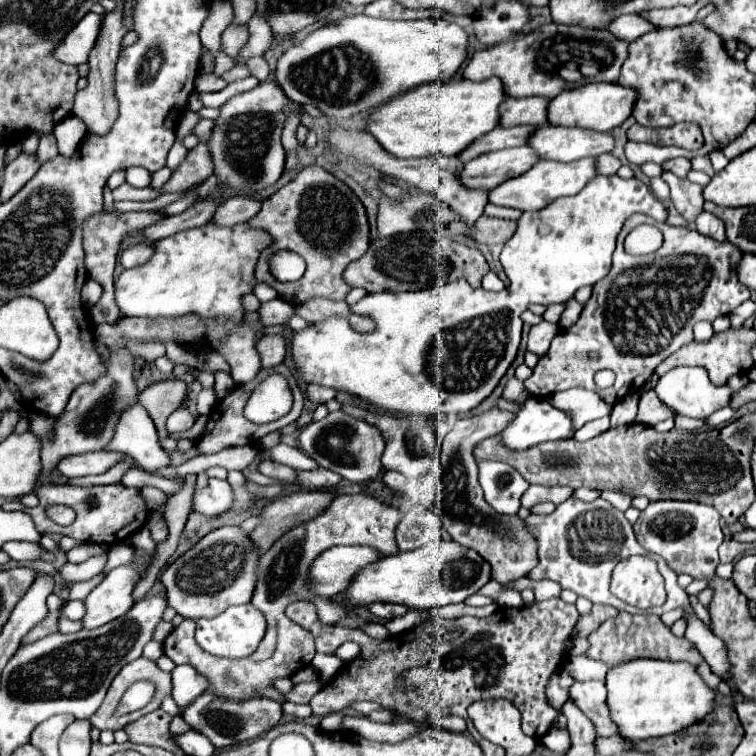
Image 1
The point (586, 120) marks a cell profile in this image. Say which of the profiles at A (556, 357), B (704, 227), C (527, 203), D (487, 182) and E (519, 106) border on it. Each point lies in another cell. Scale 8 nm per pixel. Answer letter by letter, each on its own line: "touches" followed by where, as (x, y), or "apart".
A: apart
B: apart
C: apart
D: apart
E: touches (546, 111)

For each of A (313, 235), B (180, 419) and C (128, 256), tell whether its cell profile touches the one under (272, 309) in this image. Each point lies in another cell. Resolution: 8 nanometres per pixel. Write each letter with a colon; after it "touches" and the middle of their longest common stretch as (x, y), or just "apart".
A: touches (286, 301)
B: apart
C: apart

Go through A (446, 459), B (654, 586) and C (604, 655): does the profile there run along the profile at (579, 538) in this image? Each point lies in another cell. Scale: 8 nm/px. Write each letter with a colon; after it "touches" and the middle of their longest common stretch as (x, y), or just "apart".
A: touches (536, 545)
B: touches (611, 579)
C: touches (627, 612)

